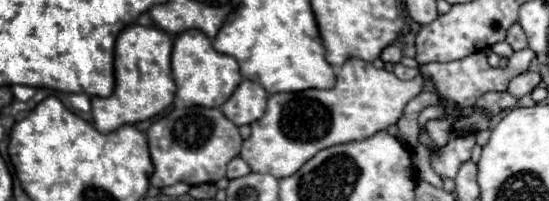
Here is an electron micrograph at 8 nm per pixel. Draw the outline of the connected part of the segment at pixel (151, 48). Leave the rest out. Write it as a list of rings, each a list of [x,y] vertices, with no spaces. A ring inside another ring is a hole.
[[[130,25],[118,35],[114,55],[116,89],[110,97],[92,97],[92,119],[100,133],[112,133],[122,125],[152,119],[172,105],[176,85],[170,69],[170,53],[172,37],[162,29]]]

